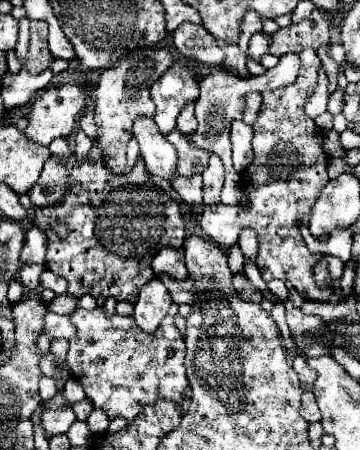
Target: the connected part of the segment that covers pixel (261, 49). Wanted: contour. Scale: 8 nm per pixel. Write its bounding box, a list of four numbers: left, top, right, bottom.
[252,32,270,60]

